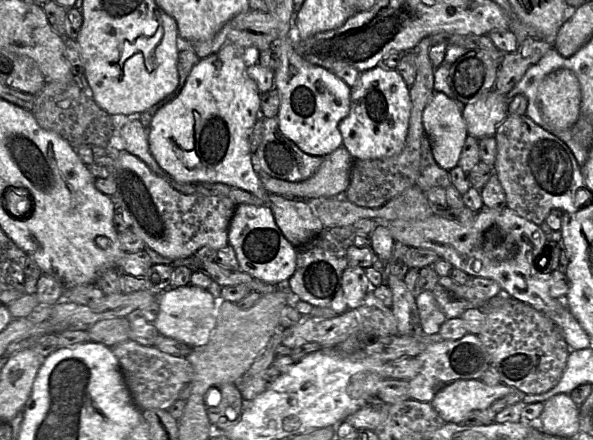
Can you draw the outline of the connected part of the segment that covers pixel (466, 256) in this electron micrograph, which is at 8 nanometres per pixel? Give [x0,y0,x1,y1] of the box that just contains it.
[387,206,567,315]

